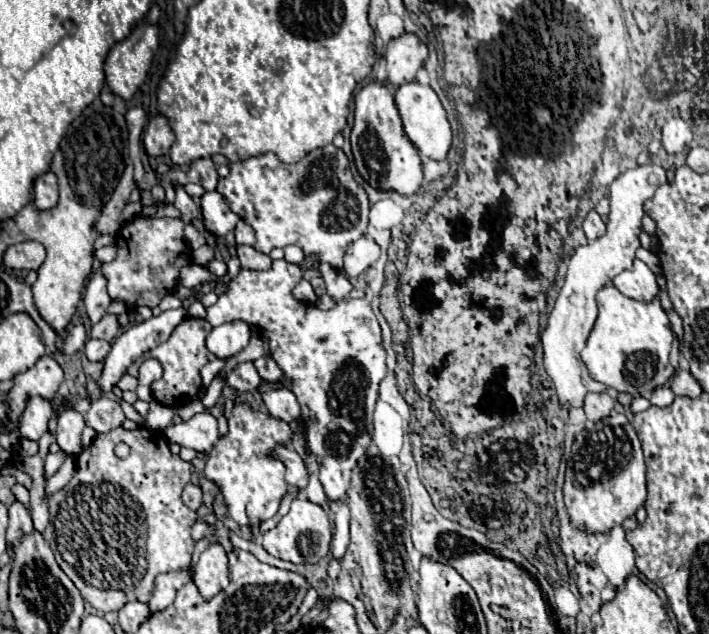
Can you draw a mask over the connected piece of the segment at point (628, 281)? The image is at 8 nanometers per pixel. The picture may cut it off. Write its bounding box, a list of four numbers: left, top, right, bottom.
[614,259,658,301]

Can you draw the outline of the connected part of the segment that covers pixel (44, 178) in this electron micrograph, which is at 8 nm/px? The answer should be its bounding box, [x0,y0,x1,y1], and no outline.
[34,171,58,209]

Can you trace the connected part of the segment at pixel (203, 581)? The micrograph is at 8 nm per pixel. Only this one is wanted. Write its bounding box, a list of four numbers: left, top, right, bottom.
[194,543,228,599]

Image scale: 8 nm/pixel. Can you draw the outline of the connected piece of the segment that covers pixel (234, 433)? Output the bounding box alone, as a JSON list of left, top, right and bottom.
[206,405,290,525]

